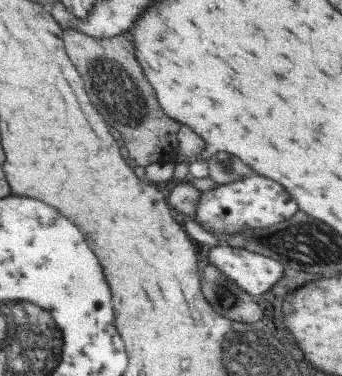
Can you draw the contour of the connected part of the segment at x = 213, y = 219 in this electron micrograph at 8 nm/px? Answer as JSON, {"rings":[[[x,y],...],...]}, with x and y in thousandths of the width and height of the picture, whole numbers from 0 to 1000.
{"rings":[[[728,468],[591,511],[570,548],[570,590],[605,617],[646,620],[652,633],[664,633],[664,625],[687,614],[713,612],[716,601],[781,604],[851,580],[863,564],[863,532],[816,489],[769,468]]]}

